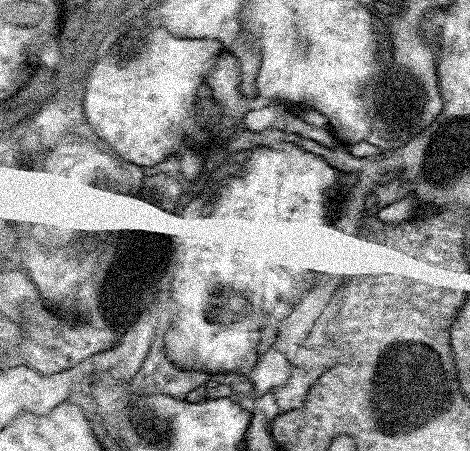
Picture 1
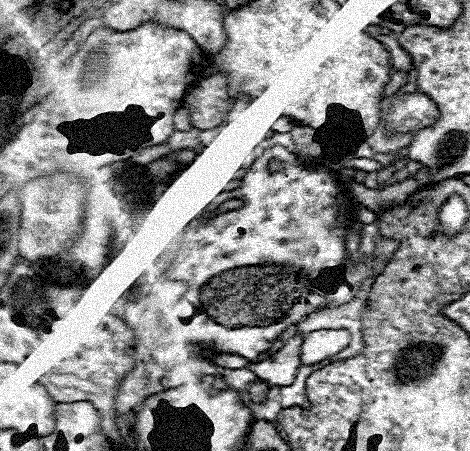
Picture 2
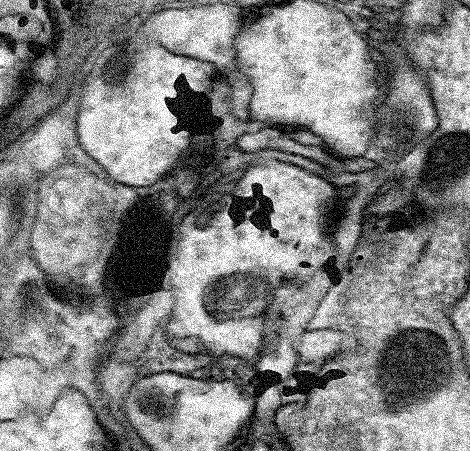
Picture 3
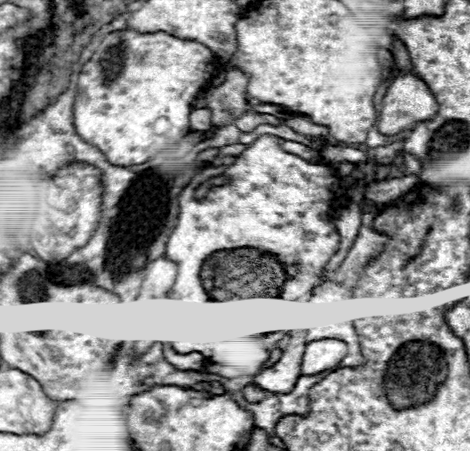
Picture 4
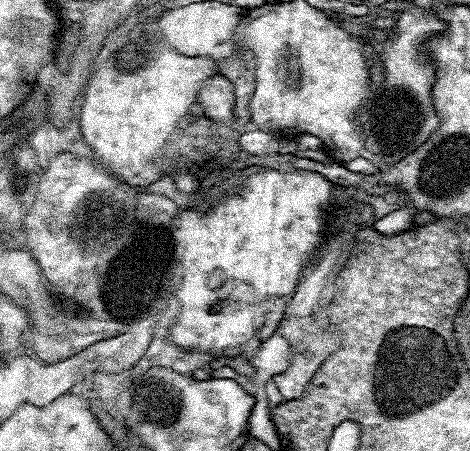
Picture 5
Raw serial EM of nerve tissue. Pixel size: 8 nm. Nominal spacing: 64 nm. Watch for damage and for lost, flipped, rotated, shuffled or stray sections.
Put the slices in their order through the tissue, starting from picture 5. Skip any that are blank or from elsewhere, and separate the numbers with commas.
5, 1, 3, 4, 2

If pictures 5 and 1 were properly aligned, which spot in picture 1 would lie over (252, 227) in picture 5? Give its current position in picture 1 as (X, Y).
(256, 211)

